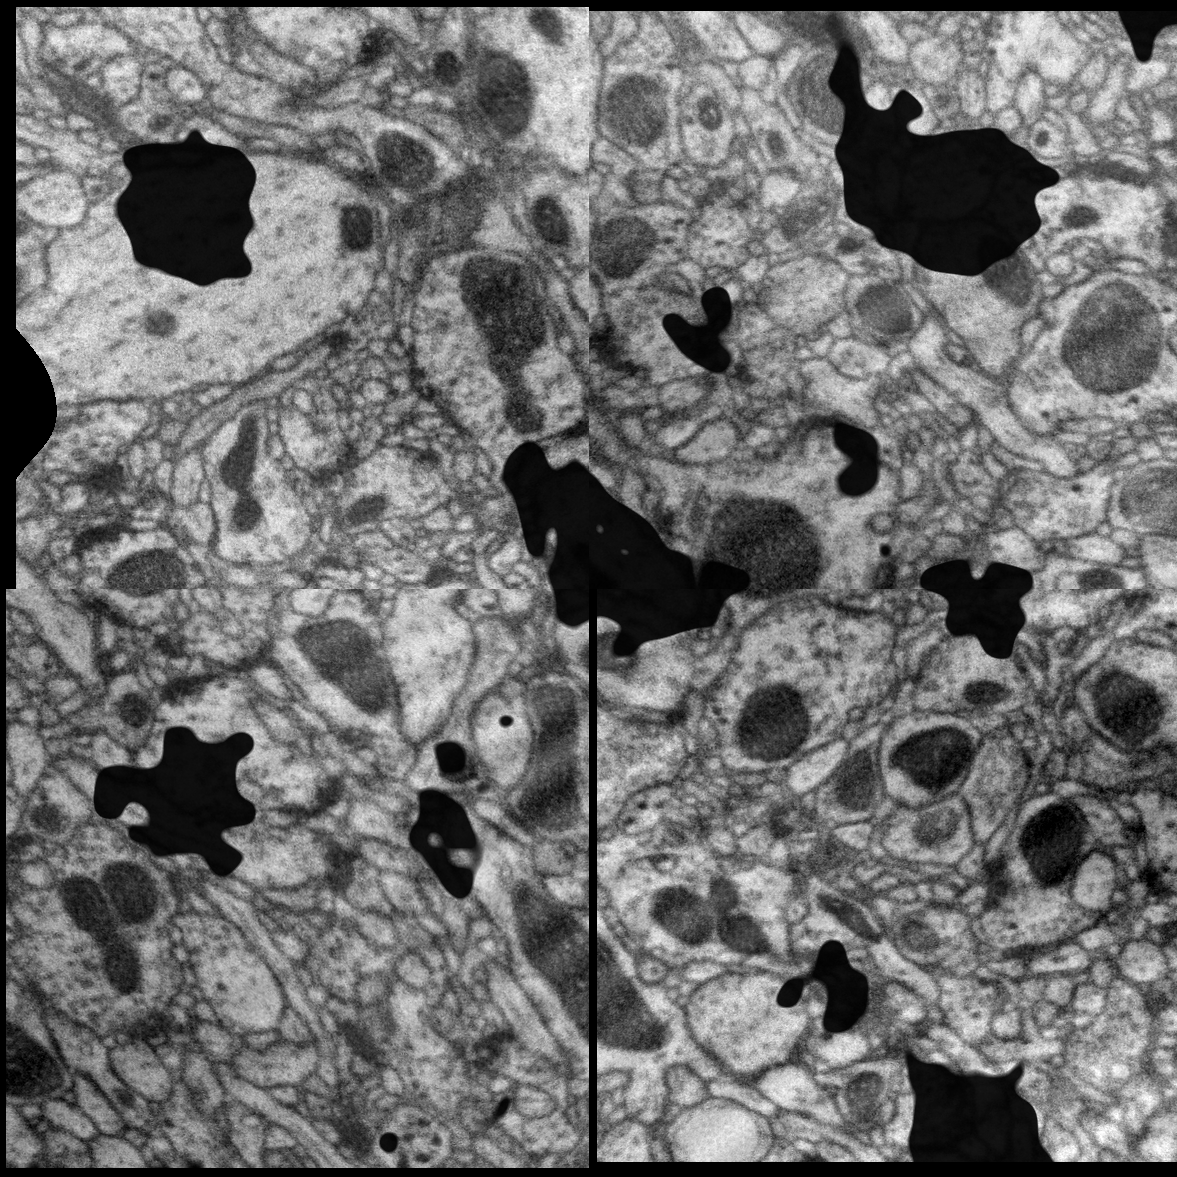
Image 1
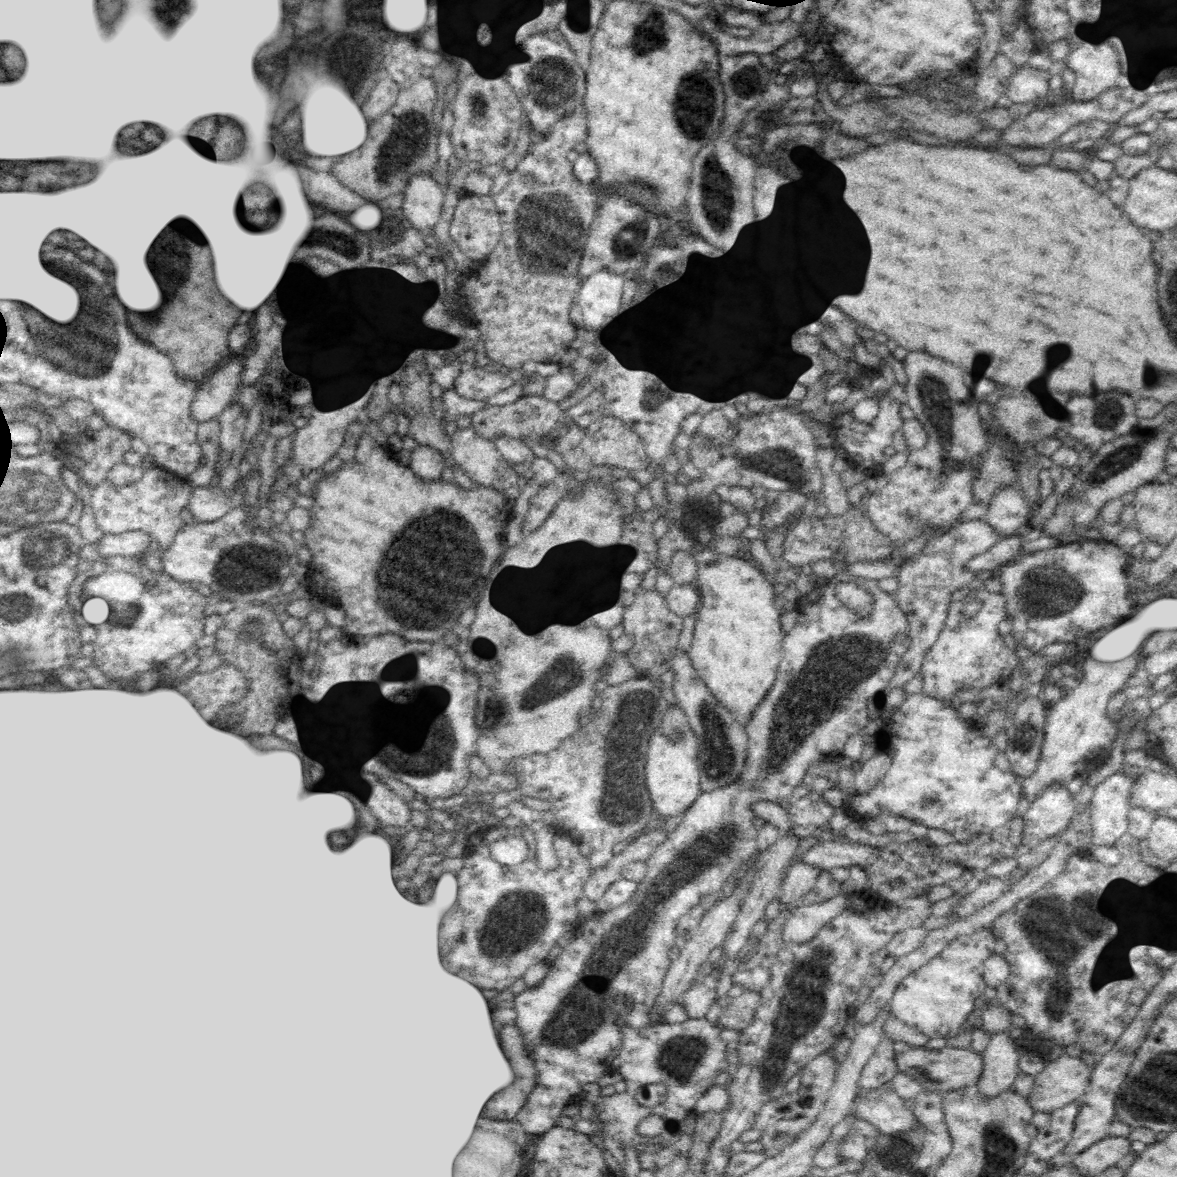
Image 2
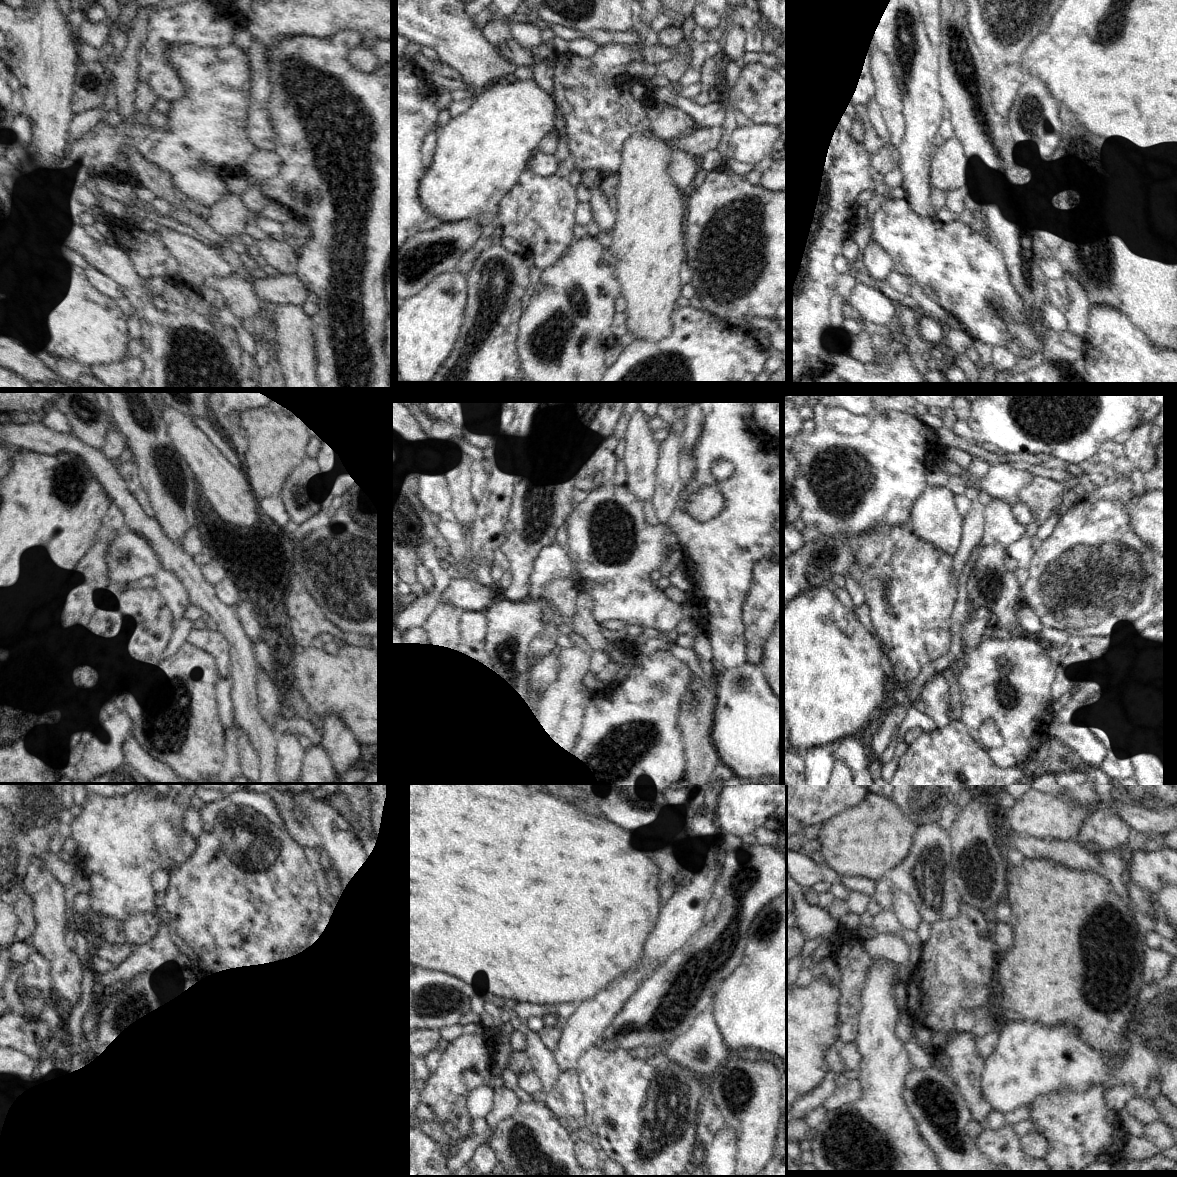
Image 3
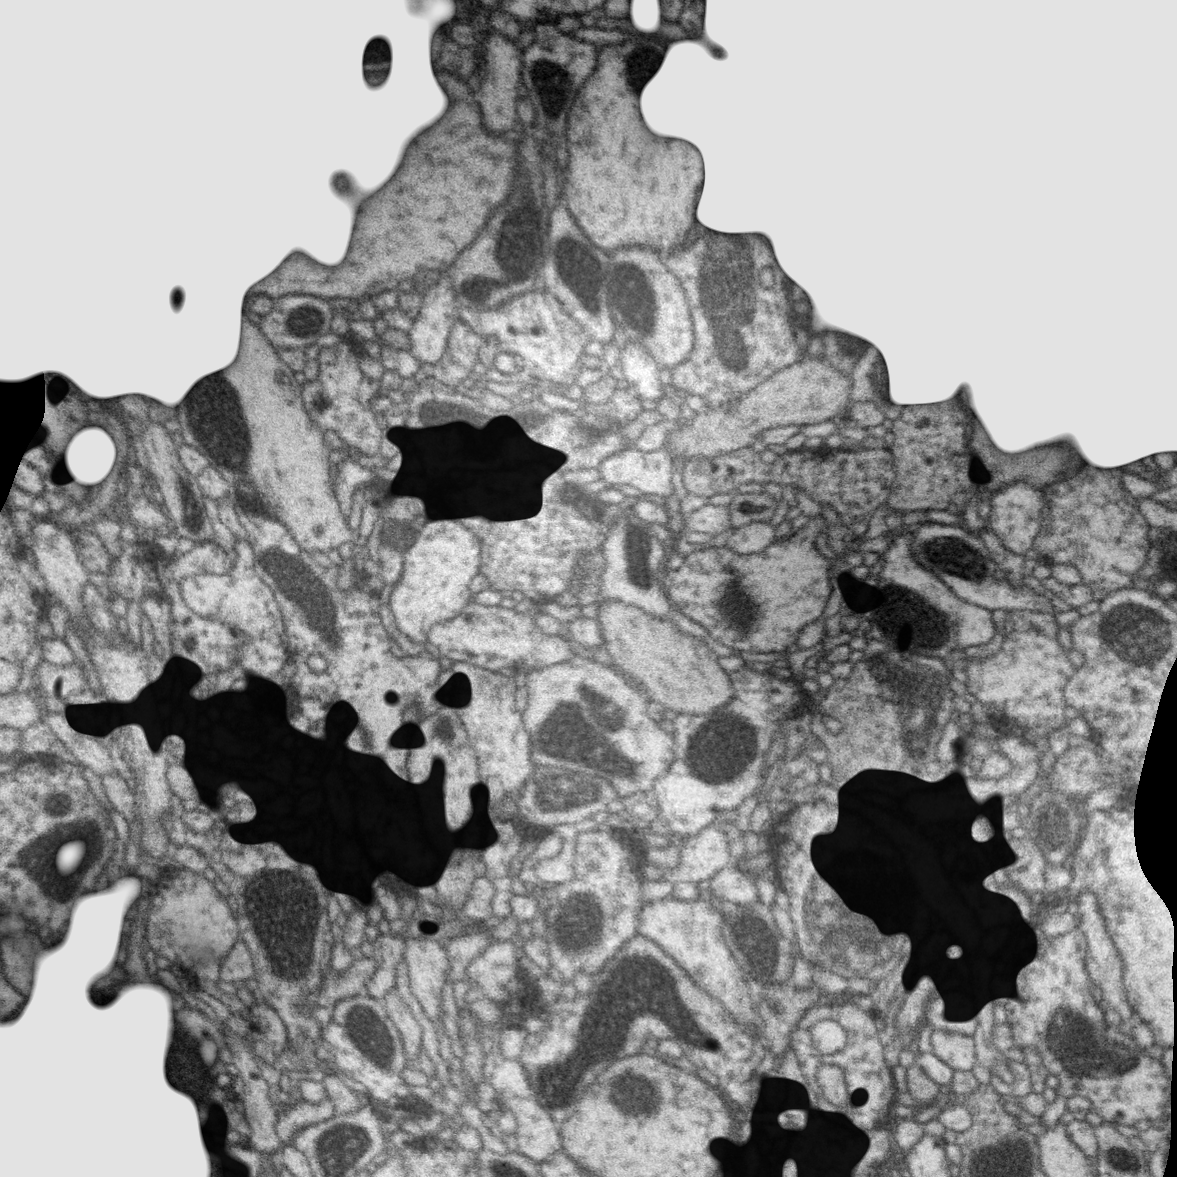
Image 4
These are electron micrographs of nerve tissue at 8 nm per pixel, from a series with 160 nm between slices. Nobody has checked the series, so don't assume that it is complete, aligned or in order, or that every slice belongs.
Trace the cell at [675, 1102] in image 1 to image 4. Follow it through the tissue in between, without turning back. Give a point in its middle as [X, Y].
[645, 994]

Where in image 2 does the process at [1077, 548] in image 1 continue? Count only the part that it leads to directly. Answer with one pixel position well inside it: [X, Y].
[129, 544]

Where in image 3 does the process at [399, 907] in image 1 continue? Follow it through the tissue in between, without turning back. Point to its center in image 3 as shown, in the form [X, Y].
[244, 301]

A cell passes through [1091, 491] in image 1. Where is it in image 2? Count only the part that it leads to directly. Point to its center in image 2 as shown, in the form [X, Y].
[152, 505]

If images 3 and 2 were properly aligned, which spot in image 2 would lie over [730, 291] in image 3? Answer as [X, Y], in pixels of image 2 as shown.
[405, 613]

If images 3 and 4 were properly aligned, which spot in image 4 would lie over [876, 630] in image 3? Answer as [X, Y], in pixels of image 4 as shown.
[694, 1065]

